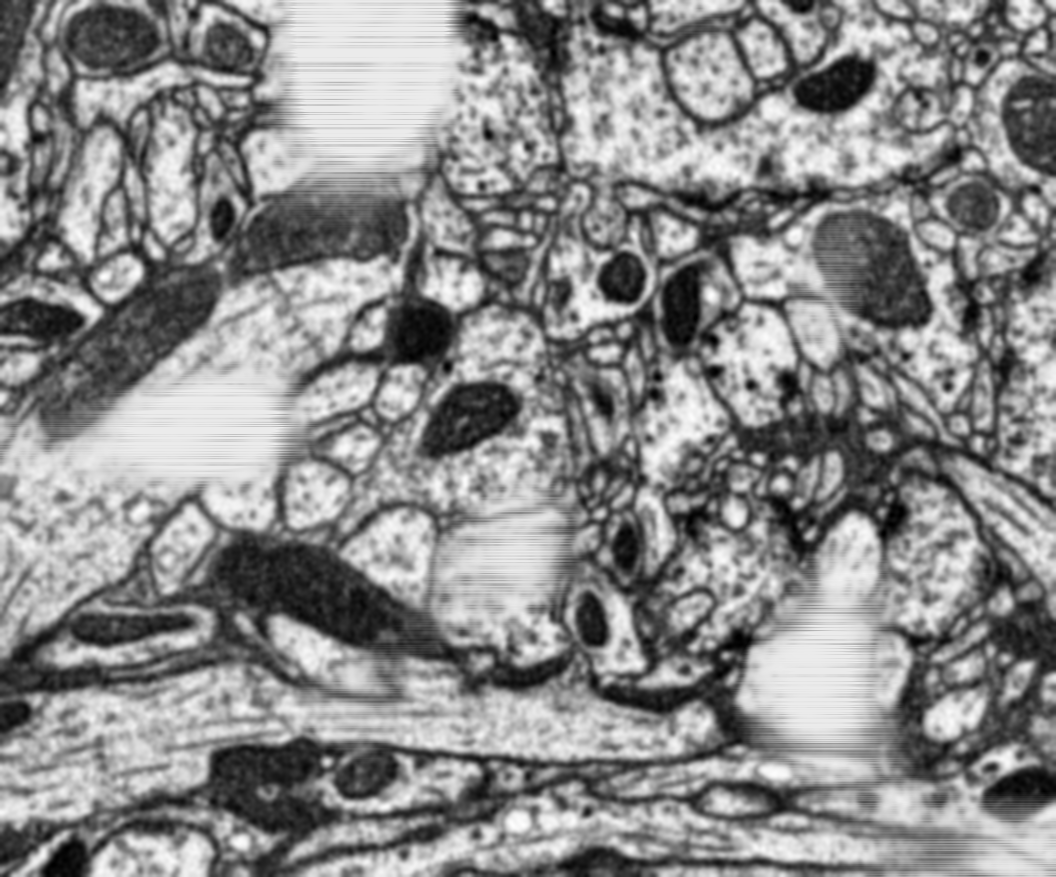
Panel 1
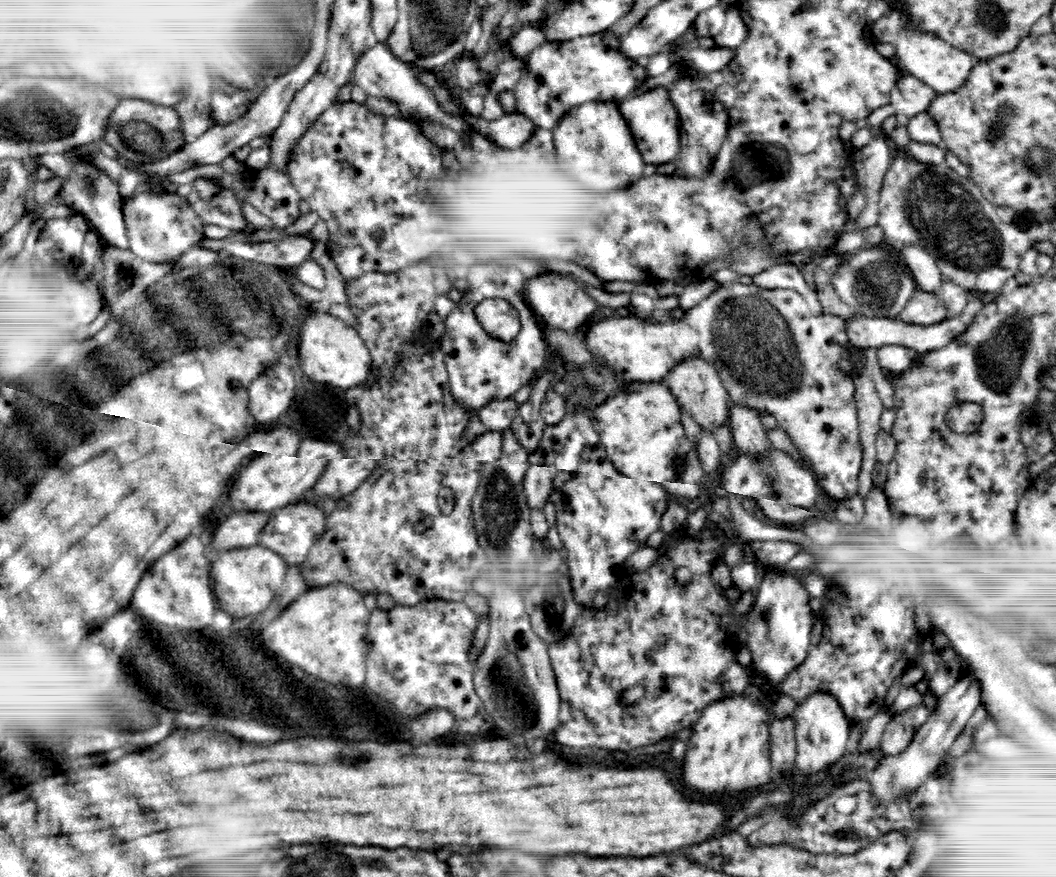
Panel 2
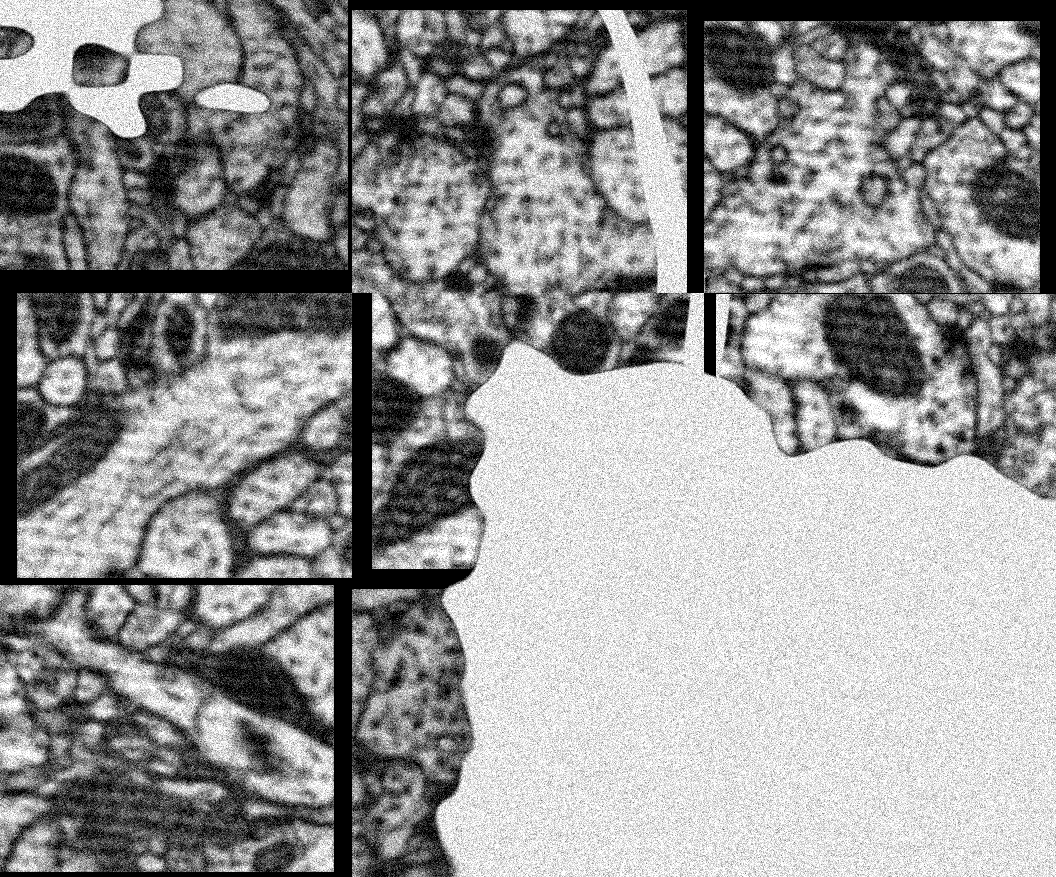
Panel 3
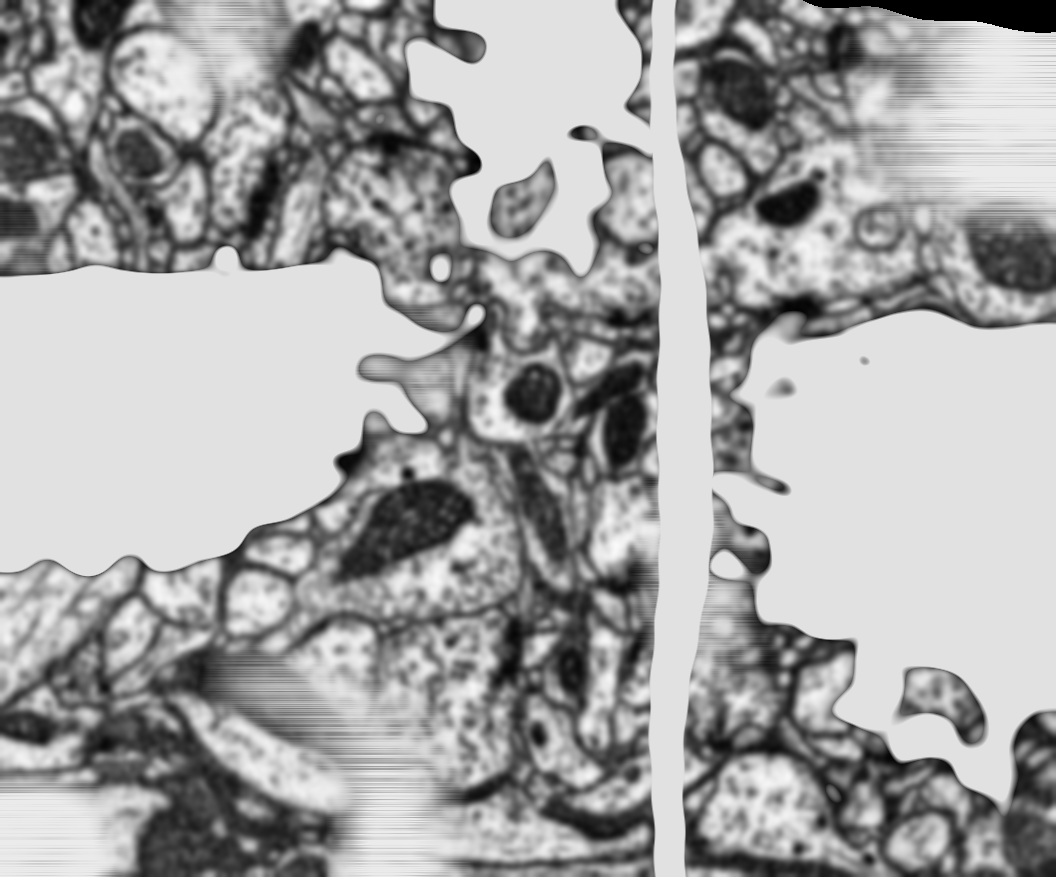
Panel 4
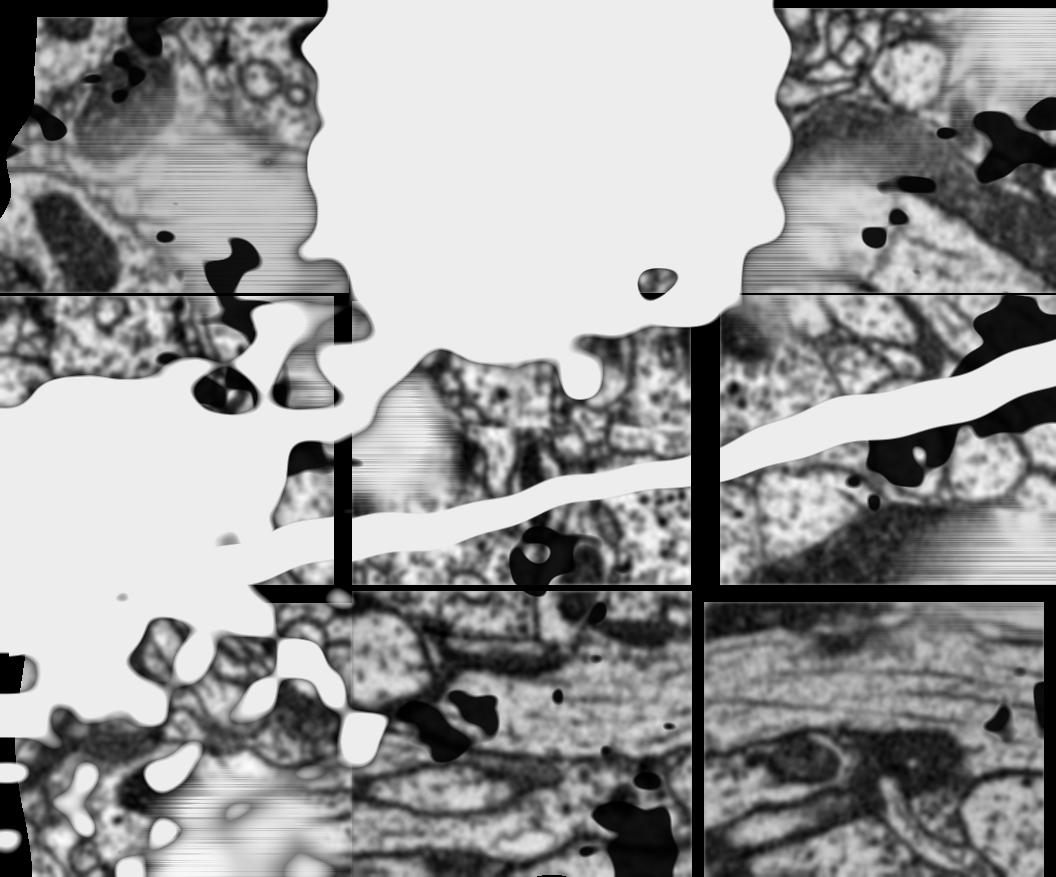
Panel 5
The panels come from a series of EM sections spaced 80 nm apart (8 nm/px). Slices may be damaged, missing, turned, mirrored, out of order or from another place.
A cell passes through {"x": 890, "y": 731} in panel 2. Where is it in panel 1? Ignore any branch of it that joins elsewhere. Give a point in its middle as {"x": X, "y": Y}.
{"x": 965, "y": 671}

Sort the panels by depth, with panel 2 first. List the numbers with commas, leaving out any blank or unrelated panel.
2, 5, 1, 4, 3

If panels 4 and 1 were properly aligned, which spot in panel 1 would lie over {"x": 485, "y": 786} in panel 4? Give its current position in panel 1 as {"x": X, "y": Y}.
{"x": 539, "y": 681}

